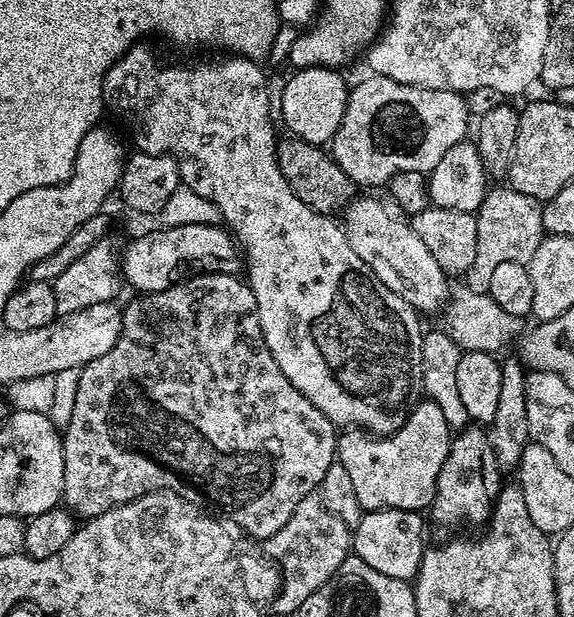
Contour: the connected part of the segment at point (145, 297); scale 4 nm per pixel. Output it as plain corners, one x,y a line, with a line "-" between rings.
218,273
195,275
192,279
184,279
181,283
174,283
173,286
164,291
143,293
135,298
139,299
133,300
128,307
124,306
122,308
123,334
120,335
117,345
113,345
113,349
109,349
109,353
104,353
102,357
97,357
97,361
89,361
89,365
85,365
78,372
77,378
79,378
79,380
75,383
75,400
71,403
71,416
67,419
67,428
64,426
61,431
63,460
65,461
65,481
63,482
63,498
61,500
62,506
66,507
72,515
78,517
80,520
86,521
97,517
101,513
111,511
114,507
121,506
122,503
139,499
142,495
170,493
180,496
187,501
195,501
191,499
204,499
209,506
216,507
216,509
211,509
218,512
220,516
230,520
236,528
239,526
241,530
248,531
253,538
259,539
259,541
266,541
269,537
273,537
273,533
277,533
277,529
281,529
281,525
285,525
285,521
289,521
289,517
293,517
293,509
297,509
297,505
301,505
301,501
305,501
307,495
316,494
319,482
325,477
325,473
329,473
329,465
336,462
337,428
335,424
329,421
329,417
325,417
325,413
321,413
321,409
317,409
317,405
313,405
313,401
309,401
309,397
305,397
305,393
301,393
292,385
289,381
289,377
285,377
285,373
281,373
277,361
273,361
273,353
269,353
269,349
265,345
265,337
263,336
261,321
257,313
257,301
253,297
250,287
247,286
242,278
233,275
220,275

